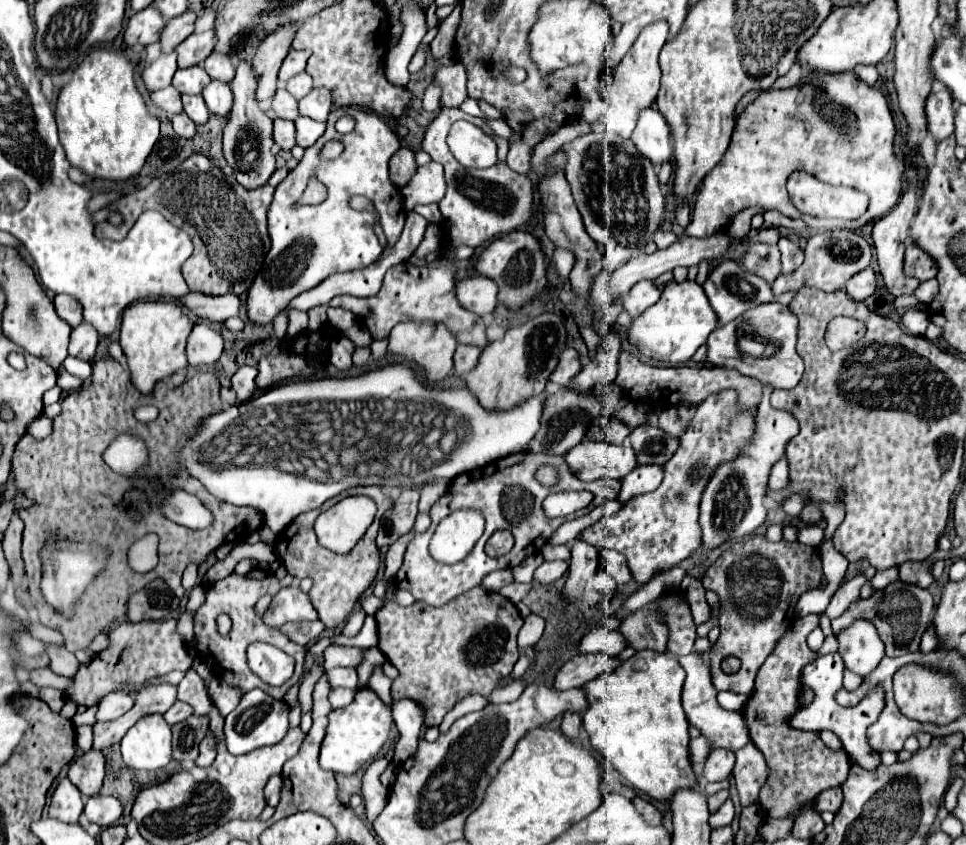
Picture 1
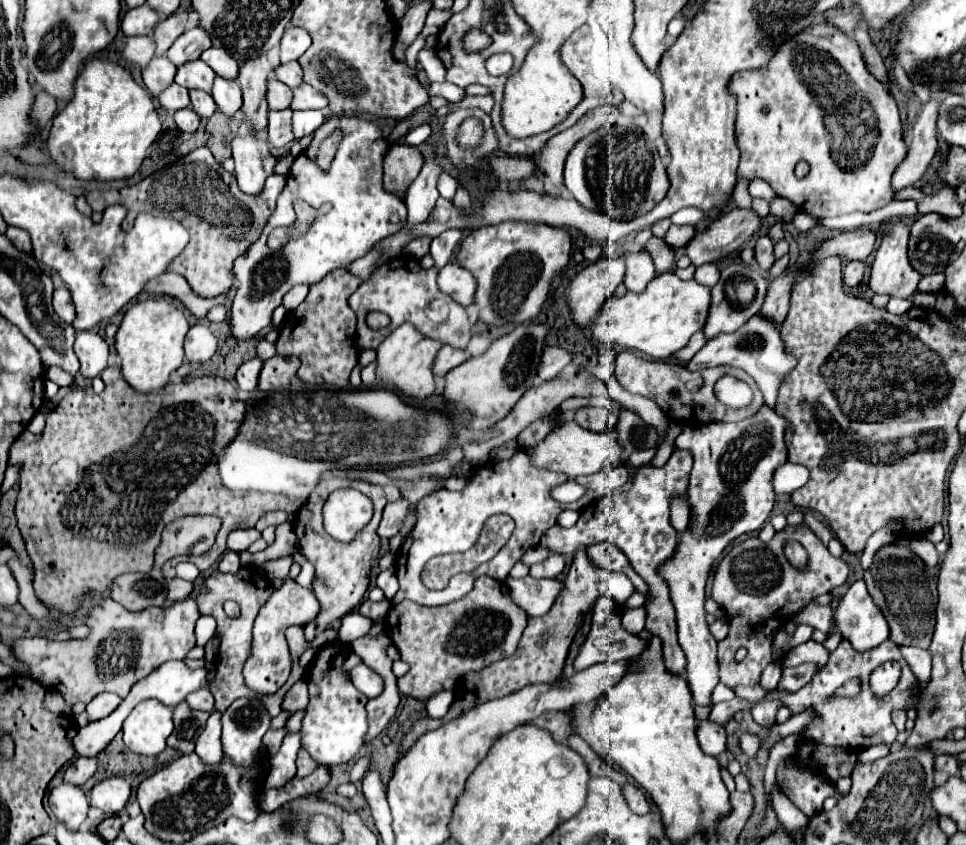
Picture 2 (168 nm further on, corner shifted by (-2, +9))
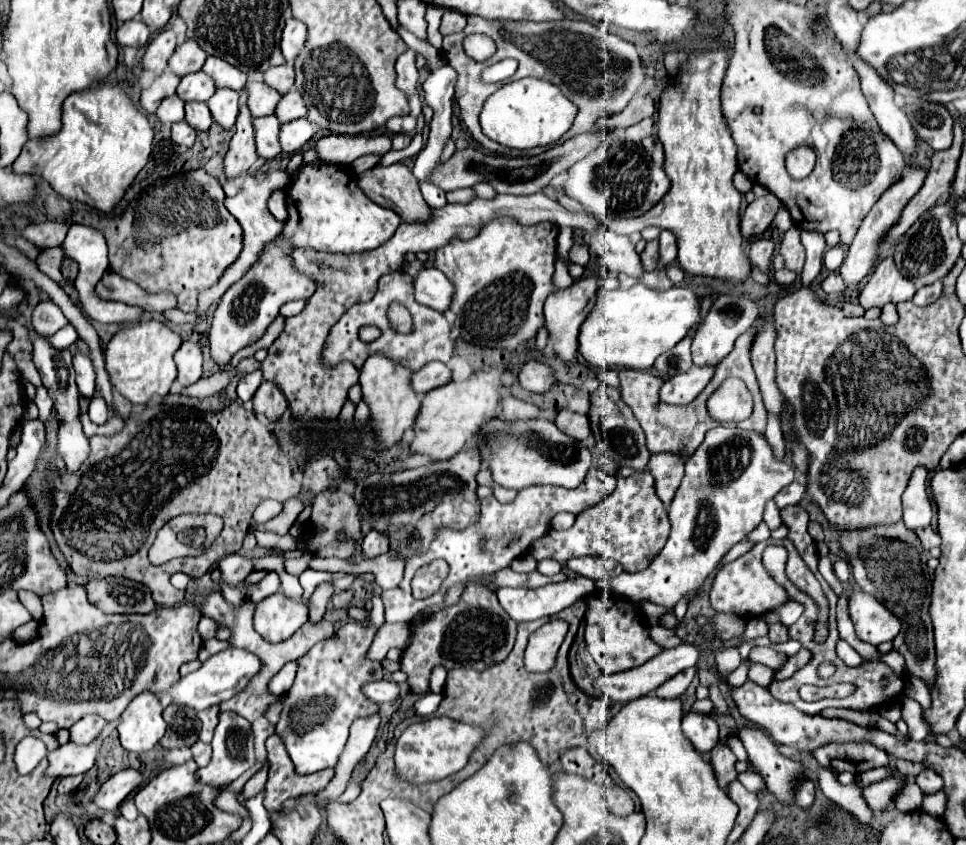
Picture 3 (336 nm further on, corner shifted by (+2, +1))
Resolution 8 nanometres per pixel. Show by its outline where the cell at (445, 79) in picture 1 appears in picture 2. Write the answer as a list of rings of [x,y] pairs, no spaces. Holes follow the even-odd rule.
[[[433,82],[431,88],[429,88],[429,96],[443,96],[447,98],[449,102],[459,102],[463,96],[465,96],[465,90],[455,86],[455,84],[449,84],[449,82]]]

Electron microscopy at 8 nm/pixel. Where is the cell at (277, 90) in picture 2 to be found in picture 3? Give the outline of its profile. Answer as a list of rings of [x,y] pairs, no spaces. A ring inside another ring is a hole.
[[[251,82],[247,86],[247,92],[249,92],[247,104],[249,104],[249,110],[251,110],[253,118],[275,114],[275,108],[277,108],[277,104],[281,100],[279,92],[275,92],[265,82]]]

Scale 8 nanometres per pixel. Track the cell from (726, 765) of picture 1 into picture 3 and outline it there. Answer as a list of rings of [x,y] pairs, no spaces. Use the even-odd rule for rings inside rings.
[[[687,712],[683,716],[683,732],[699,754],[711,752],[719,742],[719,726],[711,716]]]

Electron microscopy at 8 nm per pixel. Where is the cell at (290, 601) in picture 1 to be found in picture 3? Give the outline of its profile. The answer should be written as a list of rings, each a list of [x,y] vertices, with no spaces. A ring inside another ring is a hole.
[[[277,592],[261,602],[255,608],[255,630],[267,642],[283,642],[293,636],[309,620],[305,602],[297,602]]]

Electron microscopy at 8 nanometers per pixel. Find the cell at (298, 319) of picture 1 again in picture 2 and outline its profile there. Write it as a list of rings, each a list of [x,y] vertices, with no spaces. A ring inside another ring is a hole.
[[[297,285],[295,288],[291,288],[291,290],[285,294],[285,298],[283,298],[283,306],[285,306],[287,310],[295,310],[295,308],[304,301],[308,292],[309,286],[306,285]]]

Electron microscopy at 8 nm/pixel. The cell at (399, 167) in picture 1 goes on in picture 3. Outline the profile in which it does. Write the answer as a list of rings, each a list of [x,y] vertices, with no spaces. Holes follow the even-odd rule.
[[[401,162],[365,170],[359,174],[359,186],[375,204],[397,212],[405,222],[427,218],[429,206],[419,192],[419,182]]]

